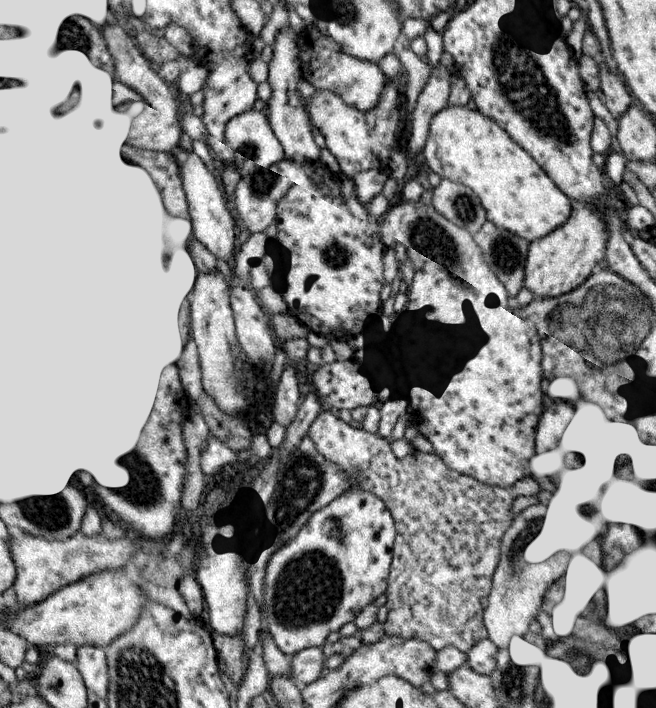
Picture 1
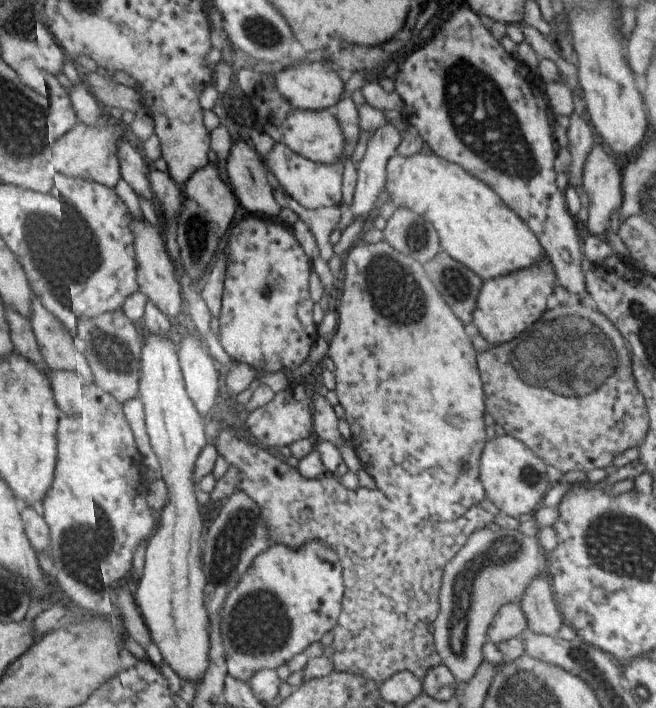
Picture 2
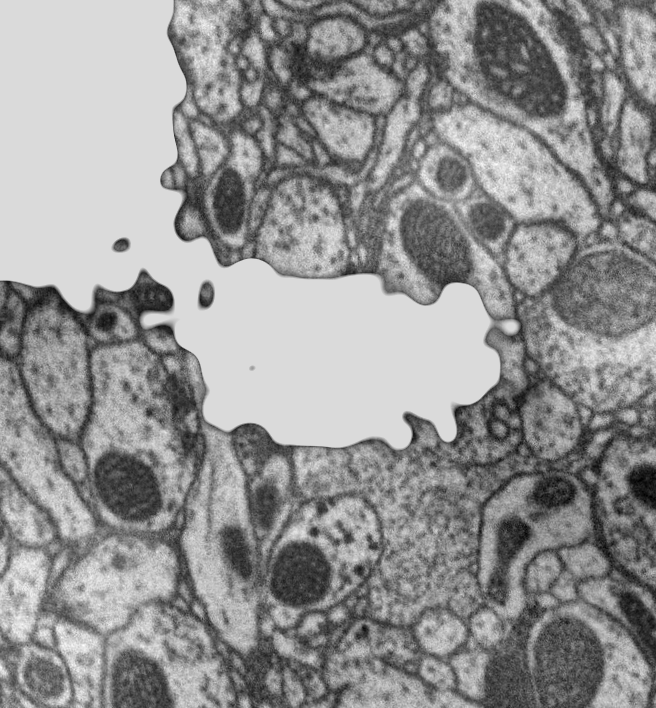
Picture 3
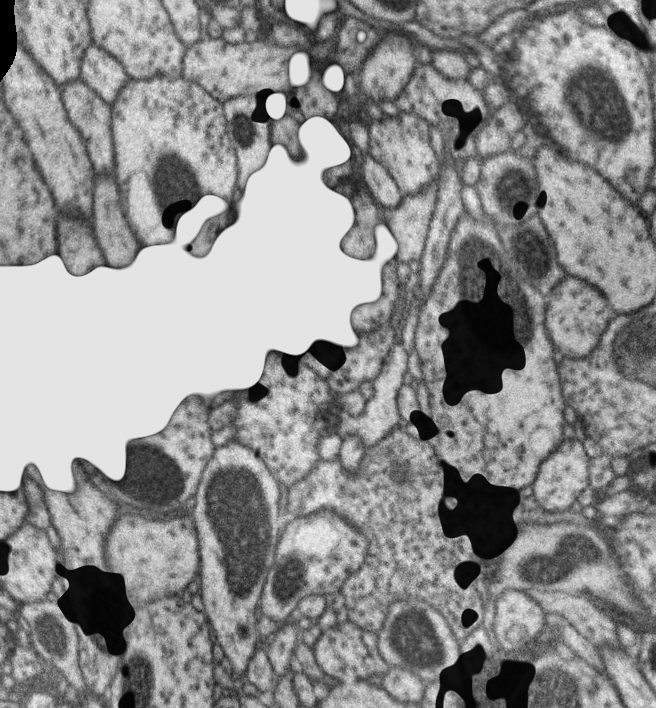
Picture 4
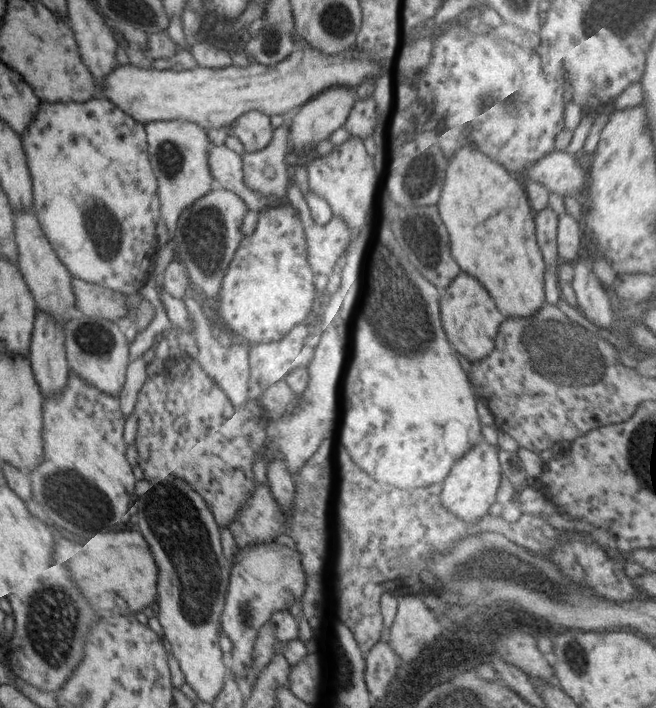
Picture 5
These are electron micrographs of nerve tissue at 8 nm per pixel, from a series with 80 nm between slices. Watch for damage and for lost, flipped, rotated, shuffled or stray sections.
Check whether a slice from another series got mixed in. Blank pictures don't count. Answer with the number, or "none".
none

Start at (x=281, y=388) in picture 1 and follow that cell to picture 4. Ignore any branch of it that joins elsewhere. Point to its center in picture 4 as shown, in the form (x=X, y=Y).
(x=429, y=543)

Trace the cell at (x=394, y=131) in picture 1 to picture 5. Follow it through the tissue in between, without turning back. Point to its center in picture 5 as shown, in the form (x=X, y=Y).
(x=345, y=177)

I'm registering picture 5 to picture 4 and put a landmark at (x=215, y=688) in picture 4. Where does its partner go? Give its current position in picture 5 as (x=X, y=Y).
(x=176, y=706)

